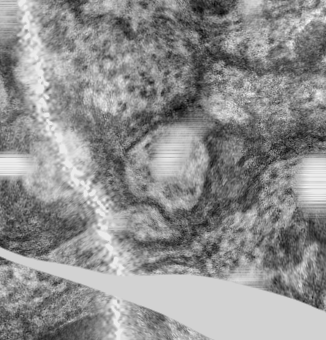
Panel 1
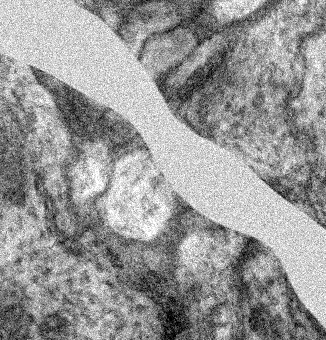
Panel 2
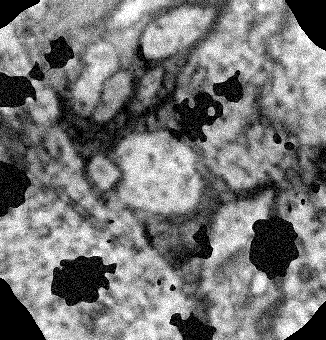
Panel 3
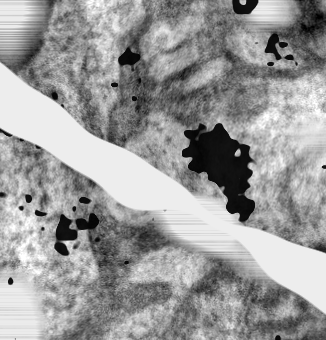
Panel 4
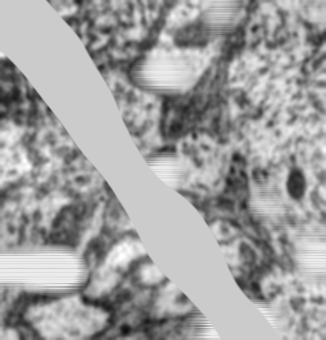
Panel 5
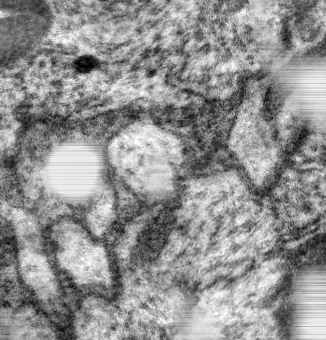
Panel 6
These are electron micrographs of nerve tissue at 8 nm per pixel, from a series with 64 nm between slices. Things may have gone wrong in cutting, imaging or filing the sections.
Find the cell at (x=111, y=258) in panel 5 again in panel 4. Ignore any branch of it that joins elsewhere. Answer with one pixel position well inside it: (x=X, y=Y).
(x=205, y=74)

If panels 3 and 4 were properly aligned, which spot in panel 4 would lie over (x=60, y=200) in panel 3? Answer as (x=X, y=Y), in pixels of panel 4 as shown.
(x=78, y=103)

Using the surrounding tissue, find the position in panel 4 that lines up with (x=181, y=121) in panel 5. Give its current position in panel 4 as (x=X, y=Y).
(x=154, y=226)

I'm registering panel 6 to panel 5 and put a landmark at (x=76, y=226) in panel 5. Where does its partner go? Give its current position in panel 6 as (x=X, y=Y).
(x=142, y=247)

